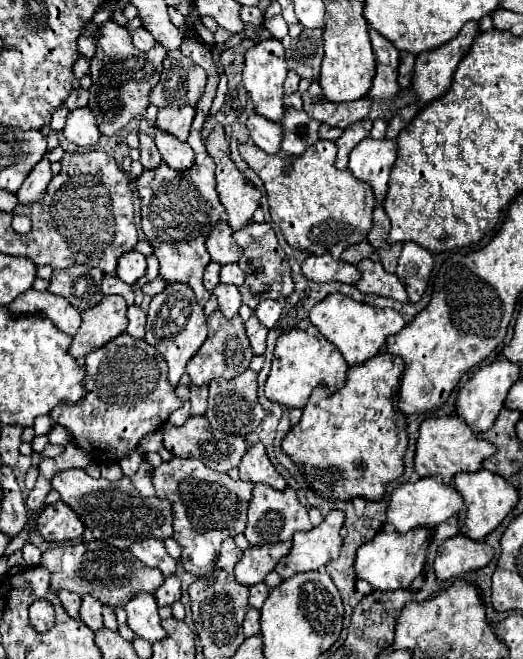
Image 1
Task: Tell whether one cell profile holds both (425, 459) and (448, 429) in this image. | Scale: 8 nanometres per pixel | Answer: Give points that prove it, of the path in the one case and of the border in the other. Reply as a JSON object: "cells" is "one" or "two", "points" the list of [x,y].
{"cells":"one","points":[[425,458]]}

